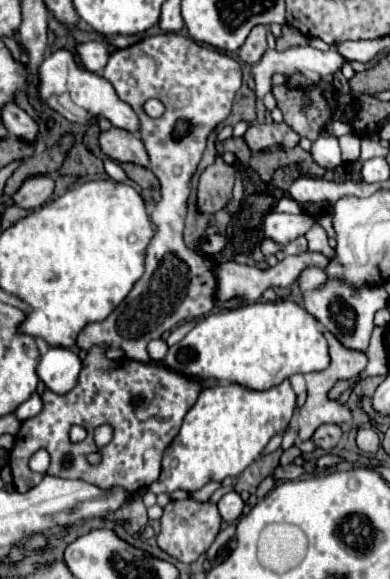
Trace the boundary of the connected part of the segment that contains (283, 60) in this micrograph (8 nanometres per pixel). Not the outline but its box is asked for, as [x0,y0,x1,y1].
[253,47,343,99]

